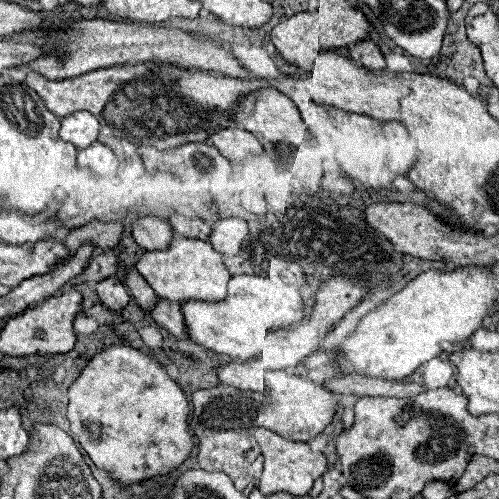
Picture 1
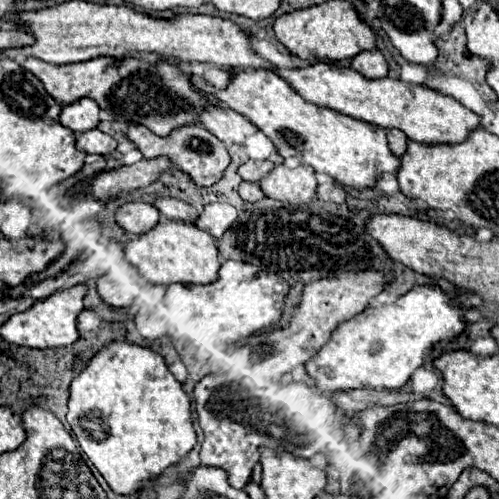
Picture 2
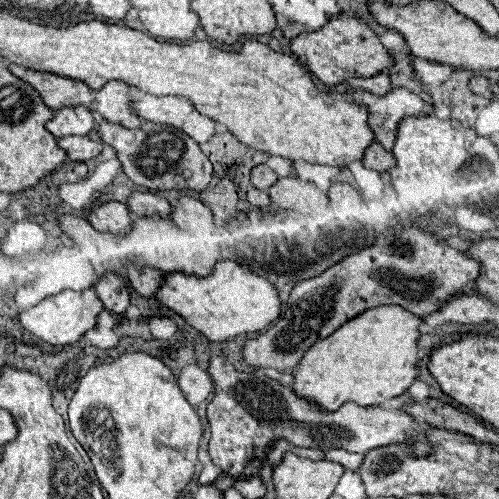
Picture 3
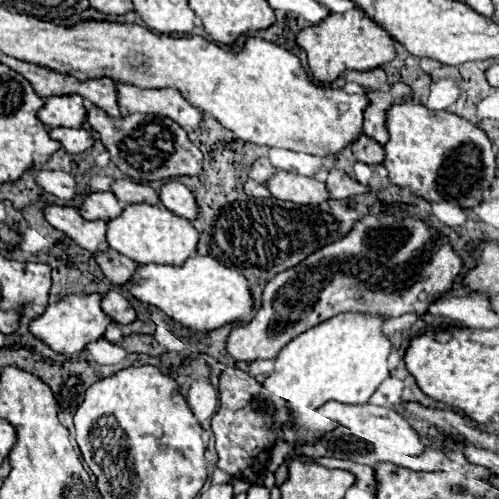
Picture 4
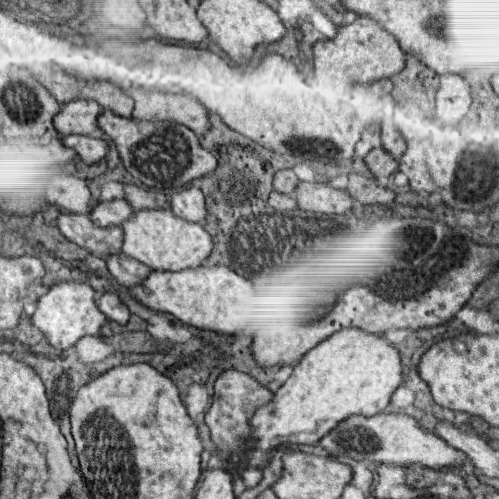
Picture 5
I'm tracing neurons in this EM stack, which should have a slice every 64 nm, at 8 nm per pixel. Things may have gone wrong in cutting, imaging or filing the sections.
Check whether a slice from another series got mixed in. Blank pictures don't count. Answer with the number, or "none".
none

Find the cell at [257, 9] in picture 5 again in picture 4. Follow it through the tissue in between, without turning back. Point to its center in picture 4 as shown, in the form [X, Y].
[227, 10]

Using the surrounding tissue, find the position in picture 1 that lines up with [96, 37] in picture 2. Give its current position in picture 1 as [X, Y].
[93, 51]

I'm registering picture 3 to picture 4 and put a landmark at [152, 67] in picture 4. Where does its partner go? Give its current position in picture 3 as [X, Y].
[157, 76]

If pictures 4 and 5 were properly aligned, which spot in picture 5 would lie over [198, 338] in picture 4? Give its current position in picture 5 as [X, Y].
[216, 346]

